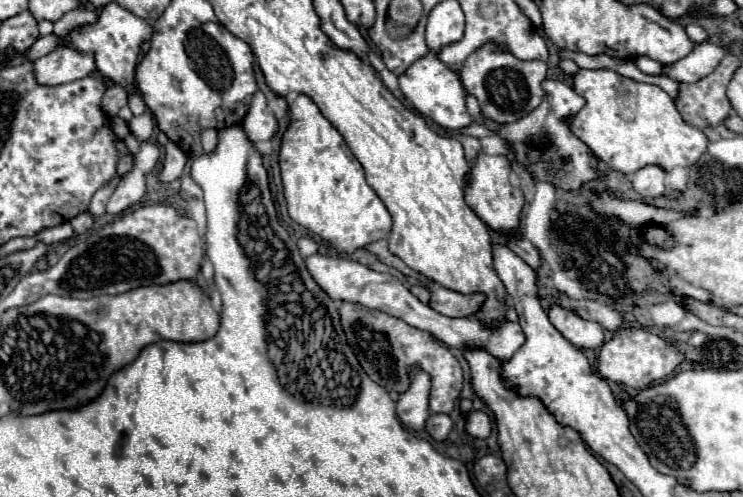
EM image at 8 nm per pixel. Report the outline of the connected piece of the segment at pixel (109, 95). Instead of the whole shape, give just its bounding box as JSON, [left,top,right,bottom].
[103,84,129,116]

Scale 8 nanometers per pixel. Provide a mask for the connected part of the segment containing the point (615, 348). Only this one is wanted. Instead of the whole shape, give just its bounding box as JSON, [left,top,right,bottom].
[599,326,685,388]

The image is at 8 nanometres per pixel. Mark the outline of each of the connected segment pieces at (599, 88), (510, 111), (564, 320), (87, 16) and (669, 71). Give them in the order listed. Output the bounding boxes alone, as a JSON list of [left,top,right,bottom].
[[569,70,707,174],[461,44,547,124],[549,306,605,348],[53,8,99,38],[663,42,727,84]]

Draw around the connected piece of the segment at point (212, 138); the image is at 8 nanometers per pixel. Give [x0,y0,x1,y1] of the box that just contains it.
[201,128,217,152]

